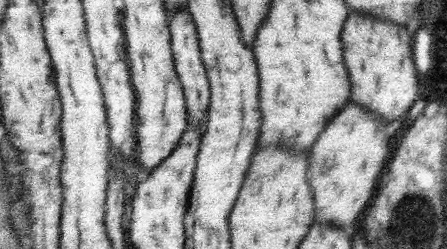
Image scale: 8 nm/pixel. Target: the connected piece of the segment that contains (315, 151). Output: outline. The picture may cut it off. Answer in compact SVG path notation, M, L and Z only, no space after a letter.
M357 103L346 104L345 108L332 118L328 126L321 133L319 140L310 150L310 183L316 196L316 220L324 225L333 225L342 229L357 229L357 222L361 212L369 206L375 196L377 180L382 176L387 158L389 158L389 136L387 136L387 122L379 113L366 109Z

